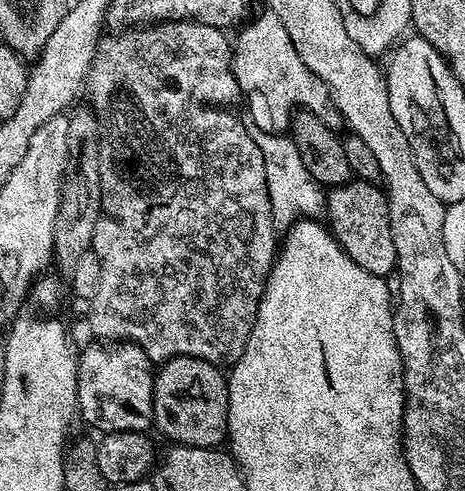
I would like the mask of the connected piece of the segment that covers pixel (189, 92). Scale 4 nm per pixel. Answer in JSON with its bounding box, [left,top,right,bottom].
[86,21,278,367]

